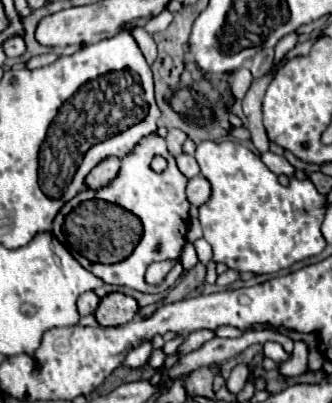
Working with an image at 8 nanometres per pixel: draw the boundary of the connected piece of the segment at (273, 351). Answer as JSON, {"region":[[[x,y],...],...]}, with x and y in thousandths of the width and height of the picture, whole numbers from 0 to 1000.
{"region":[[[798,849],[792,868],[798,868],[798,883],[816,888],[816,893],[828,893],[828,898],[858,898],[858,893],[877,888],[877,878],[858,873],[852,859],[834,854],[834,849]]]}

